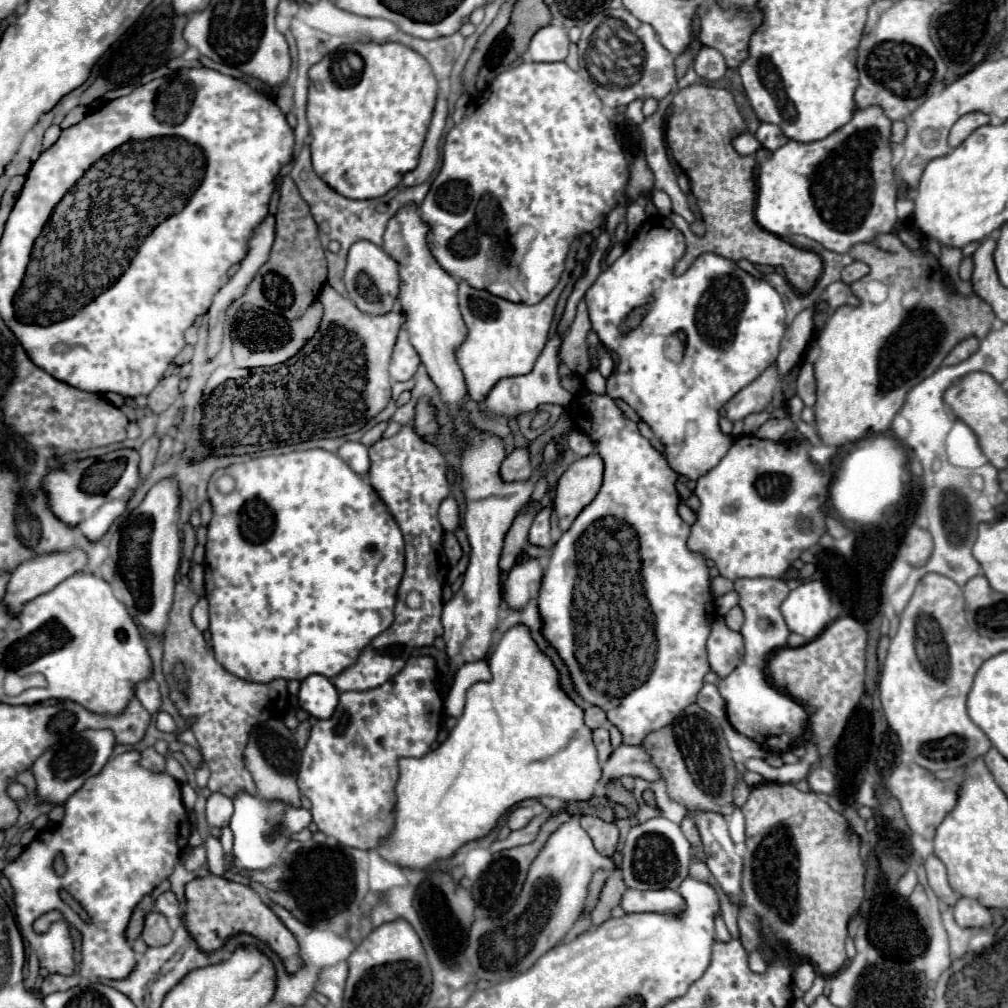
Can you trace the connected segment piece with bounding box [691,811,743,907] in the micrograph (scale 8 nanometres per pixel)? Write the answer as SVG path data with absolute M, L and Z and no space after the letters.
M691 811L691 819L695 821L699 833L701 833L701 845L705 851L705 863L707 869L711 871L711 875L715 877L715 881L719 883L719 887L725 891L727 899L741 907L741 899L743 899L743 891L741 891L741 875L743 875L743 859L739 857L733 839L729 837L729 829L727 829L727 819L719 813L713 811Z

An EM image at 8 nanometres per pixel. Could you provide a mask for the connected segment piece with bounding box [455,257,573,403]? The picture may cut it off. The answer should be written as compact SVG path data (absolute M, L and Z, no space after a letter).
M569 257L557 287L537 305L511 303L501 297L493 297L487 291L473 289L467 281L459 283L459 309L469 333L465 341L455 349L455 359L463 371L467 393L471 395L473 401L479 403L499 379L525 375L533 369L535 359L539 357L539 353L547 343L547 331L551 327L555 303L565 283L569 281L571 269L573 269L573 257Z

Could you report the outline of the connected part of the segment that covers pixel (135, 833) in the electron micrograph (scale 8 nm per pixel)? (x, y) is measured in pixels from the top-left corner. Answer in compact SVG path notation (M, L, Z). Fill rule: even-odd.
M127 751L117 757L113 757L101 773L89 777L79 791L75 791L67 803L65 803L65 817L61 823L53 825L51 829L43 829L33 843L25 847L25 851L11 861L5 869L3 875L11 881L11 887L15 891L13 901L15 901L15 913L21 925L21 931L33 951L39 955L41 967L45 967L49 973L61 973L61 975L71 975L75 971L81 971L83 975L97 975L105 979L123 979L129 975L135 963L135 953L127 945L127 939L123 935L125 923L129 923L129 915L133 907L143 899L143 895L149 895L163 879L167 879L175 865L181 859L183 849L189 843L191 835L191 823L187 817L187 809L181 799L181 785L179 781L163 771L163 773L153 773L145 767L139 767L139 751ZM63 857L65 861L65 873L57 875L55 873L55 859ZM67 889L73 899L81 903L81 907L87 911L91 923L89 923L89 933L99 941L99 943L83 943L81 947L81 963L75 961L73 957L73 943L69 939L49 939L49 935L39 935L33 931L33 921L53 909L53 903L57 903L57 891Z

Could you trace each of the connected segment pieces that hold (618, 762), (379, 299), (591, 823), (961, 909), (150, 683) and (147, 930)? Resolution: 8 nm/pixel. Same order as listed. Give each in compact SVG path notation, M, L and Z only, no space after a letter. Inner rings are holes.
M621 745L621 747L617 747L611 753L611 757L607 759L607 763L603 765L601 783L607 783L609 779L619 779L623 775L641 777L647 781L661 779L659 769L653 765L653 761L651 761L651 757L643 745L637 745L637 747Z
M357 241L349 249L347 269L345 269L345 287L349 291L349 299L365 313L383 315L393 309L397 293L399 293L399 263L391 259L383 247L371 241Z
M583 817L583 829L593 839L597 851L601 851L603 855L611 855L615 851L619 831L613 823L605 823L599 817Z
M961 897L957 905L953 907L953 915L961 927L989 927L991 925L989 909L977 903L975 899Z
M145 679L139 681L135 685L135 697L143 703L143 707L149 713L157 713L159 705L161 705L161 693L159 693L159 685L153 679Z
M151 911L145 917L141 939L149 947L159 947L159 945L167 945L173 939L173 931L171 931L171 927L167 925L167 919L161 913Z

